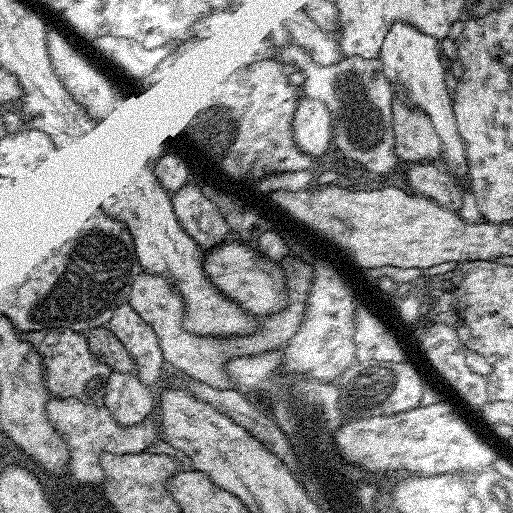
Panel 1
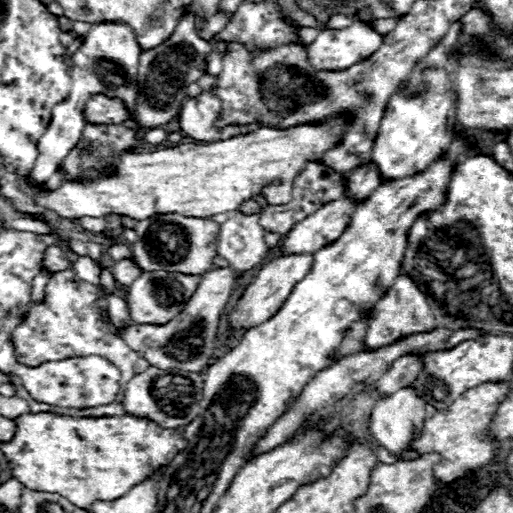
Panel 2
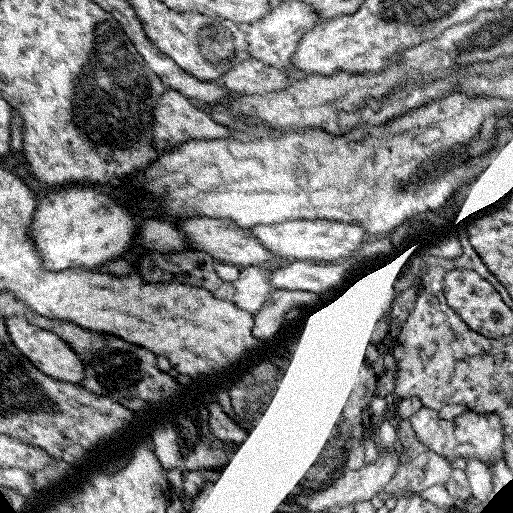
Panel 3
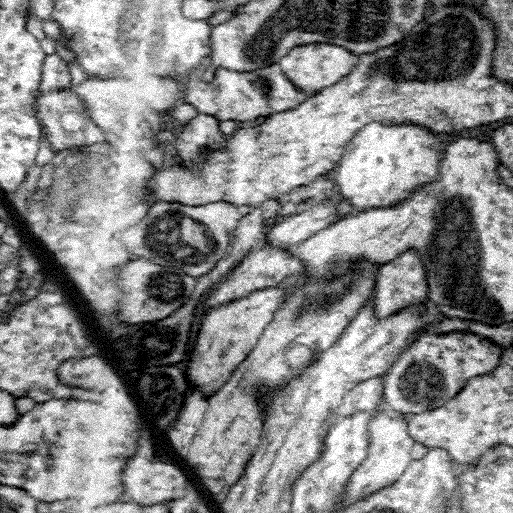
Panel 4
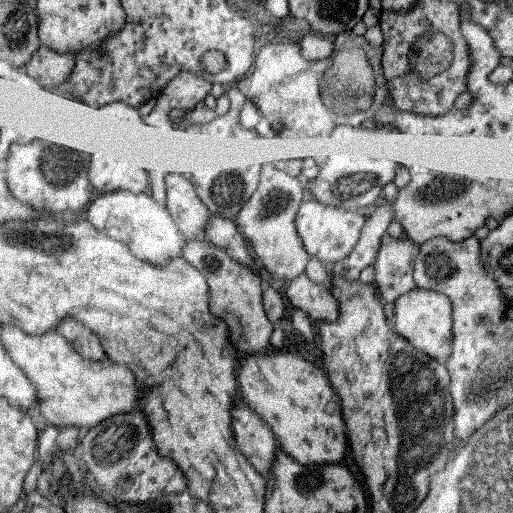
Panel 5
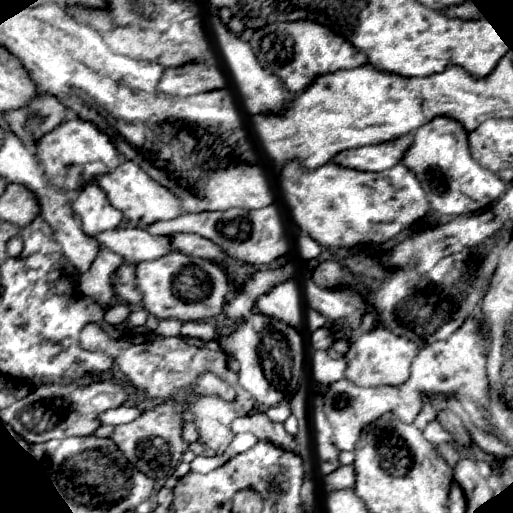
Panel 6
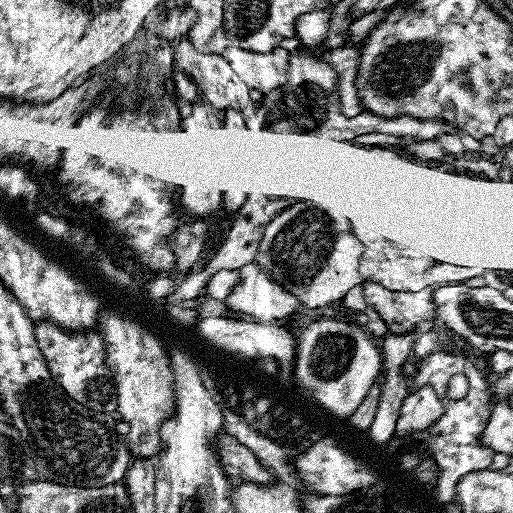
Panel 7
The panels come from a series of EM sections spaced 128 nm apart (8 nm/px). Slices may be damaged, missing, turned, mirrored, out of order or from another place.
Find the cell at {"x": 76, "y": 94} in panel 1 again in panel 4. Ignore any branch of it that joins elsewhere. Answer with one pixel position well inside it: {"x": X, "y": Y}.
{"x": 382, "y": 165}

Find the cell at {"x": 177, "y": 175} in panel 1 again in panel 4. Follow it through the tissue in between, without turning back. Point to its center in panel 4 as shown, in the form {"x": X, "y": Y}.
{"x": 291, "y": 232}

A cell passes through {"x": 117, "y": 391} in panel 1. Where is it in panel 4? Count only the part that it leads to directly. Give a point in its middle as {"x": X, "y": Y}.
{"x": 389, "y": 453}

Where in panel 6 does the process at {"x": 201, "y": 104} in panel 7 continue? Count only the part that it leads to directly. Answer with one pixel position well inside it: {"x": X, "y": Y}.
{"x": 345, "y": 303}

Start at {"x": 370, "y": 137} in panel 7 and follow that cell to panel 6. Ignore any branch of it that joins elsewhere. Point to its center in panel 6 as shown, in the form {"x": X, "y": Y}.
{"x": 281, "y": 413}

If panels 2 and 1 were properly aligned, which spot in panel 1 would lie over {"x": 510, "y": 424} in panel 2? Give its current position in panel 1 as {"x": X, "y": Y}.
{"x": 18, "y": 427}

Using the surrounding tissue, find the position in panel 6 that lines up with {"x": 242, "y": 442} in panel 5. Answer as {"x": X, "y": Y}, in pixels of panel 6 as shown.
{"x": 356, "y": 142}

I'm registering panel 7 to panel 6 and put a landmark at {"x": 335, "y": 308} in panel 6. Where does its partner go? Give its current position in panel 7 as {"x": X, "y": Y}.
{"x": 210, "y": 207}

